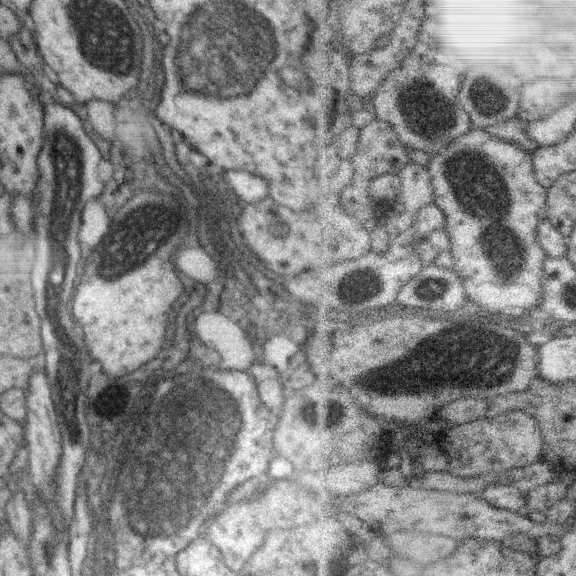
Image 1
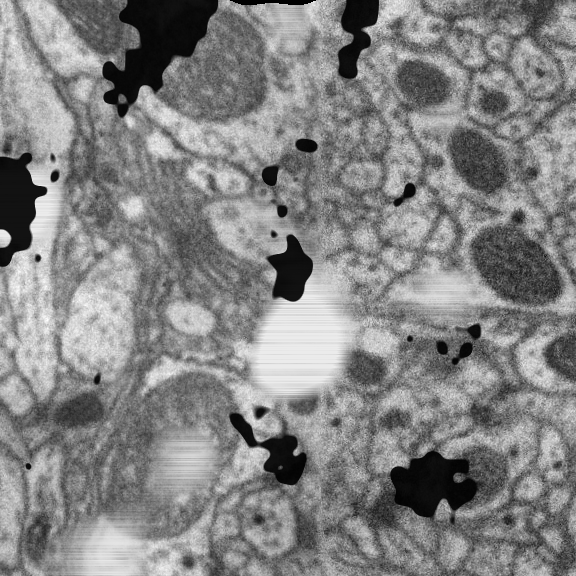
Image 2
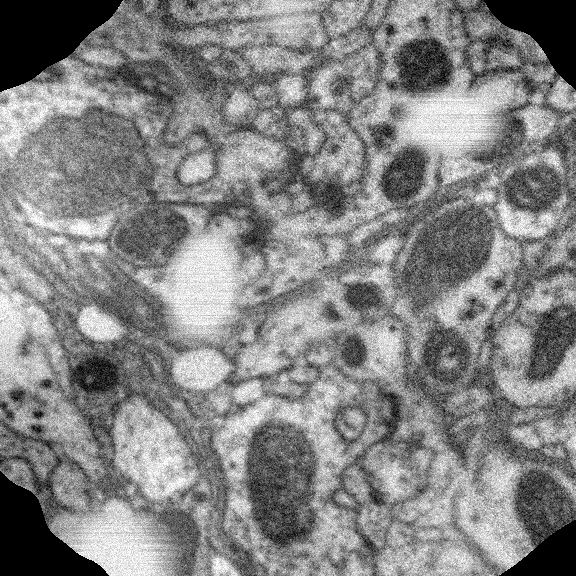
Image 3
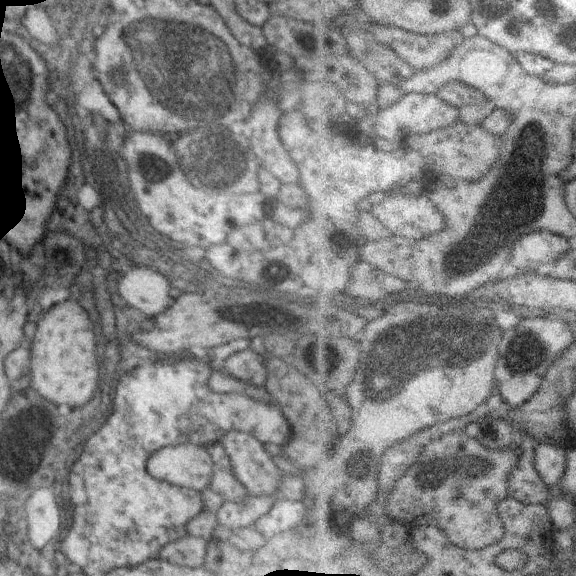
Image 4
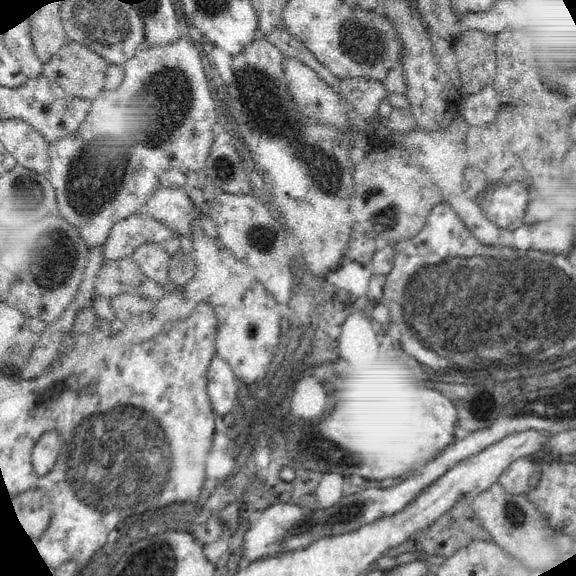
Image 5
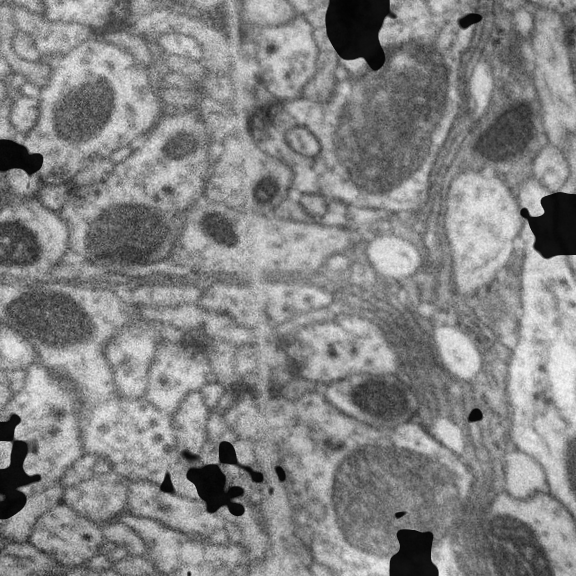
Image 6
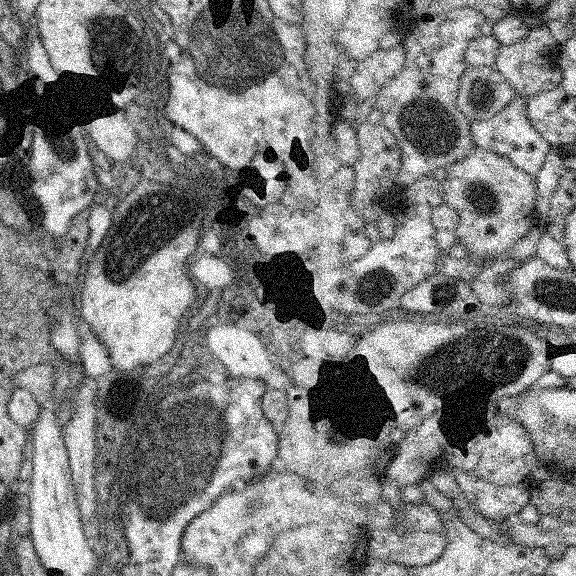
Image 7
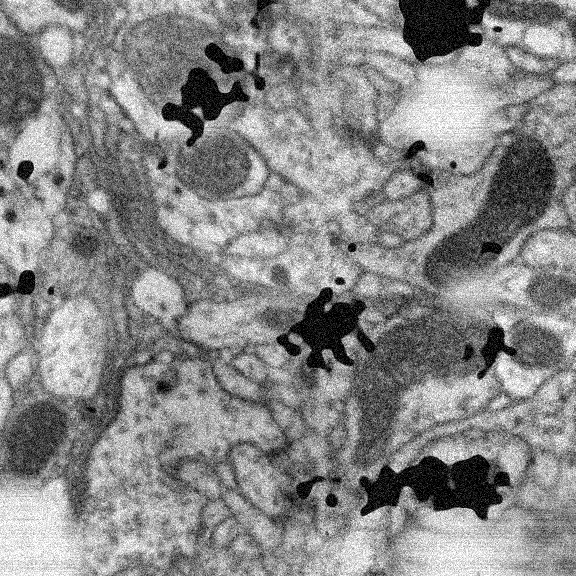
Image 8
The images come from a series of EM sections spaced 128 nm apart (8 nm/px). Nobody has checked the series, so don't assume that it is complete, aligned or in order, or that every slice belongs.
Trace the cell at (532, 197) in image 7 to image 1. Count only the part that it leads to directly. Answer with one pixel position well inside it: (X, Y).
(494, 204)

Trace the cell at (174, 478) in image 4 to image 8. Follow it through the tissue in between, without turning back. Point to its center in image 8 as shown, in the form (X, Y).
(198, 475)

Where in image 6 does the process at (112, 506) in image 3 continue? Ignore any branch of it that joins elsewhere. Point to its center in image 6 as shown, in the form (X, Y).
(550, 167)

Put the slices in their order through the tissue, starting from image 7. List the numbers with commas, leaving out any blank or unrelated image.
7, 1, 5, 2, 6, 3, 8, 4

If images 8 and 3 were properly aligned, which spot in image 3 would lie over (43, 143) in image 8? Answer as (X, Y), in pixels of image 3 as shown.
(4, 311)

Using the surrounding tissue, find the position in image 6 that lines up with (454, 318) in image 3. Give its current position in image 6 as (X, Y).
(160, 177)

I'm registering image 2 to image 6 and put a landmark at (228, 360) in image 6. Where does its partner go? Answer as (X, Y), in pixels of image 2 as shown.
(354, 221)

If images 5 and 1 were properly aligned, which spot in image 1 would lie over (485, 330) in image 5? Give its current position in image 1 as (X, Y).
(159, 443)

